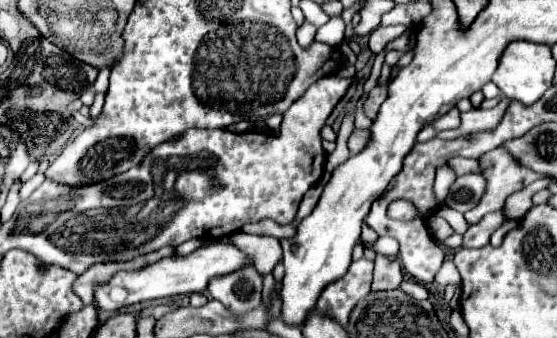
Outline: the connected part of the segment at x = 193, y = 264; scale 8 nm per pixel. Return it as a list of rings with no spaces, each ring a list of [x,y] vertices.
[[[206,244],[198,250],[194,250],[188,256],[172,256],[172,258],[162,258],[154,264],[148,264],[140,270],[120,270],[116,272],[108,284],[96,284],[94,286],[94,304],[98,310],[120,310],[124,306],[132,306],[138,302],[148,302],[148,300],[160,300],[168,296],[178,296],[178,294],[192,294],[192,292],[204,292],[208,286],[208,280],[214,276],[222,276],[228,272],[234,272],[248,264],[250,258],[240,252],[232,244]]]

